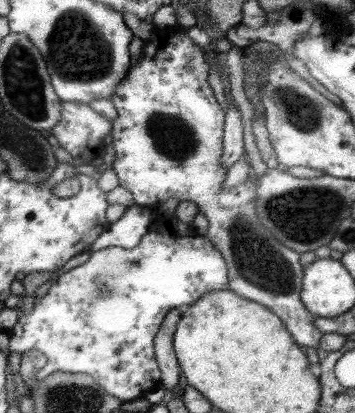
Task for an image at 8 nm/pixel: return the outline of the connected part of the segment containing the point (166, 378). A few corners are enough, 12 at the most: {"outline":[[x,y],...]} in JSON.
{"outline":[[188,305],[170,309],[155,335],[161,386],[171,389],[181,373],[173,336]]}

